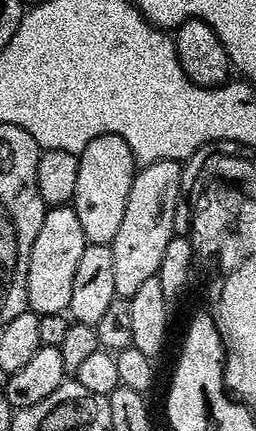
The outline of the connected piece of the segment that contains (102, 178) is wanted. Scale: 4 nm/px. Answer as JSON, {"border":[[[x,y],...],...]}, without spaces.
{"border":[[[98,135],[80,154],[78,183],[71,199],[72,210],[82,223],[82,231],[90,245],[111,245],[122,215],[126,211],[126,195],[130,195],[130,183],[134,183],[138,162],[132,156],[132,149],[118,135]]]}

